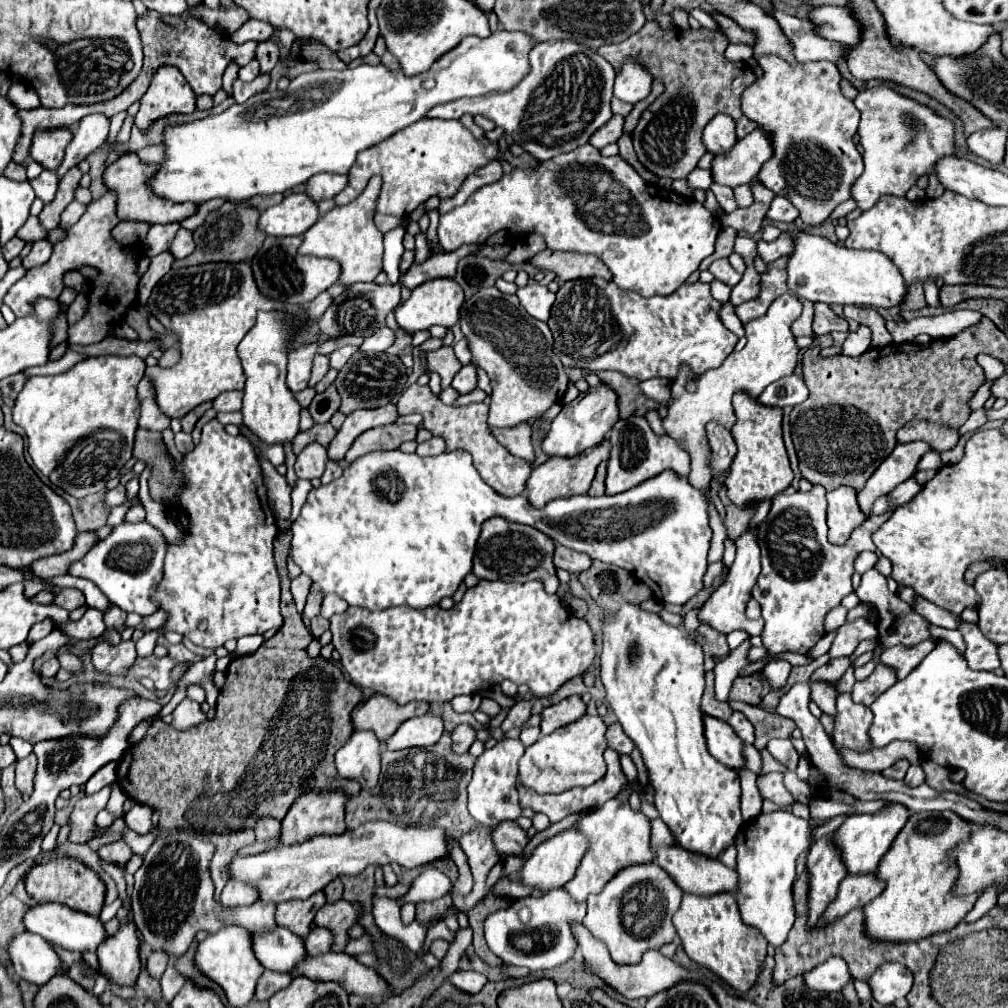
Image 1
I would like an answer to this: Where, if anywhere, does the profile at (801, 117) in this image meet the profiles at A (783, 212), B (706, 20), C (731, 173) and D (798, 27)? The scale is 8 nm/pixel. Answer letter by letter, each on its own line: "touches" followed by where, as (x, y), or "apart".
A: touches (790, 202)
B: apart
C: touches (773, 148)
D: touches (818, 60)

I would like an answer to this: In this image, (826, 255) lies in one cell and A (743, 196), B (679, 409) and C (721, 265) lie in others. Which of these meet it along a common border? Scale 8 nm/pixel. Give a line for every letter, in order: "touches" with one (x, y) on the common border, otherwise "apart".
A: apart
B: touches (795, 295)
C: apart

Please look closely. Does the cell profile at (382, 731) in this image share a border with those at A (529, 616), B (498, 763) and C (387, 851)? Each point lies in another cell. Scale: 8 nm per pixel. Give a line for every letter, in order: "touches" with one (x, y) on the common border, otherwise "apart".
A: touches (398, 703)
B: apart
C: apart

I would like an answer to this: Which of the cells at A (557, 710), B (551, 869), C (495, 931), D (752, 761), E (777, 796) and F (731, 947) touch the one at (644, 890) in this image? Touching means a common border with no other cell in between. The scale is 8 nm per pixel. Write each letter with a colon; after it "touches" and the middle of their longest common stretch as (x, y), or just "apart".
A: apart
B: apart
C: touches (586, 912)
D: apart
E: apart
F: touches (673, 916)

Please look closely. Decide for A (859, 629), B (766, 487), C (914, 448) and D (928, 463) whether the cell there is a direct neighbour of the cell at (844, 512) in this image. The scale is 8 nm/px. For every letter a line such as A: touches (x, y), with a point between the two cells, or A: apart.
A: apart
B: apart
C: touches (859, 506)
D: apart

